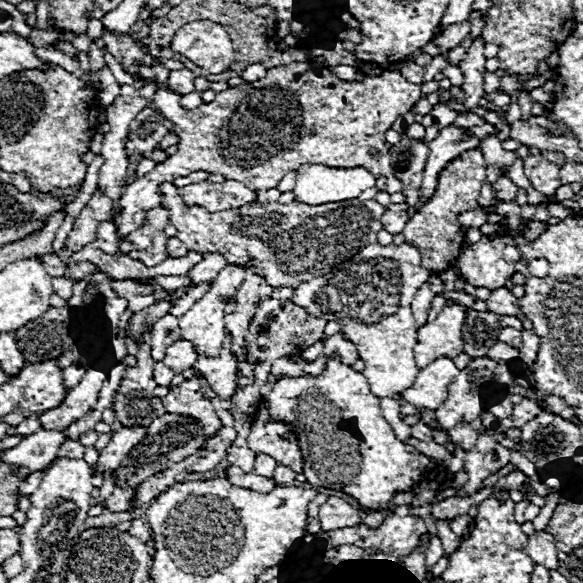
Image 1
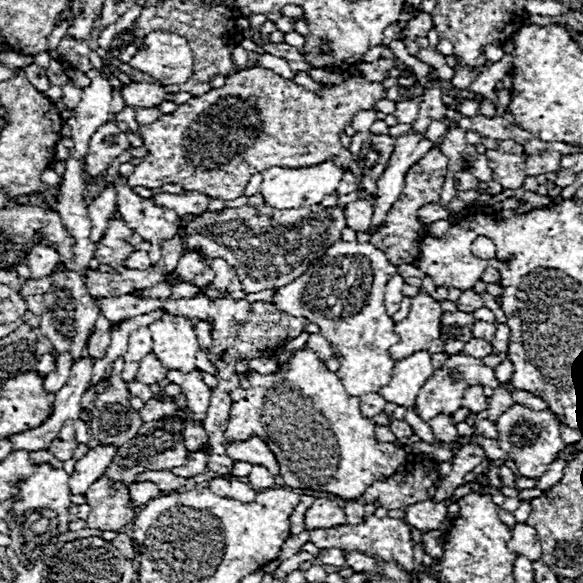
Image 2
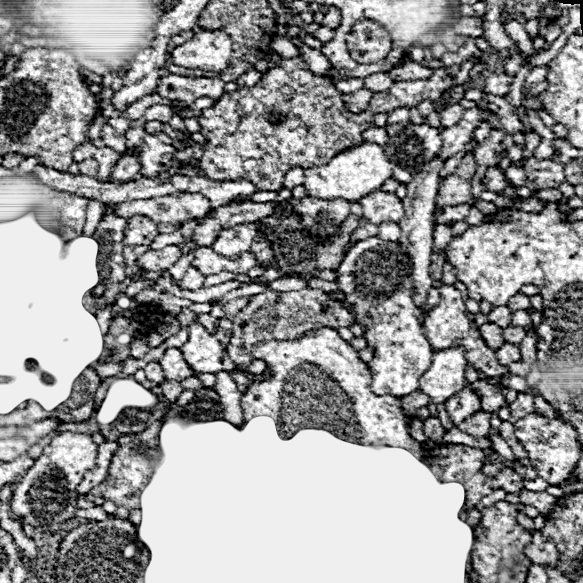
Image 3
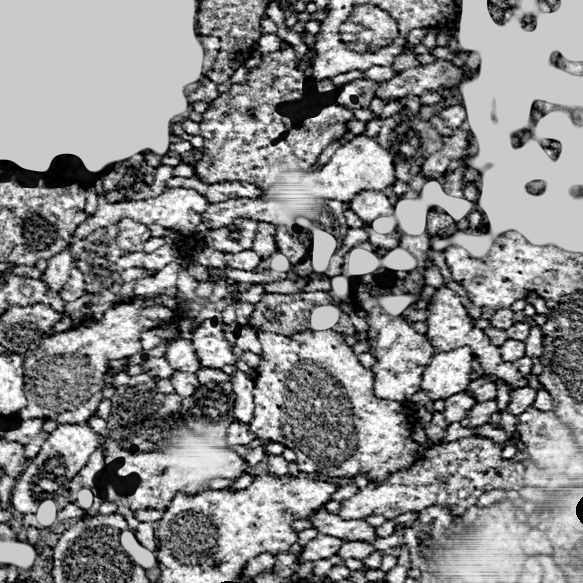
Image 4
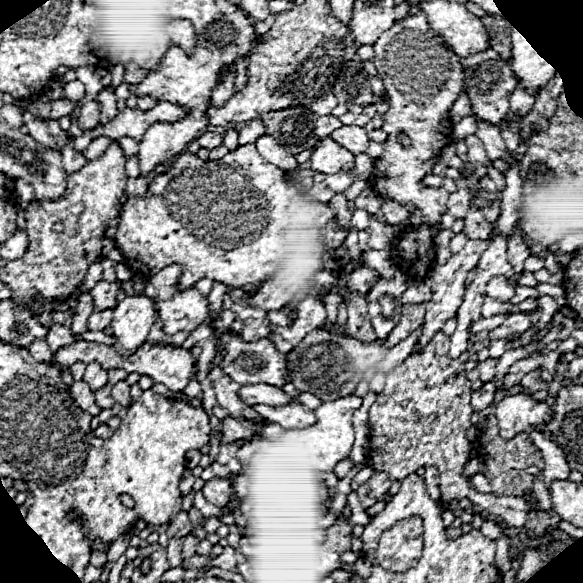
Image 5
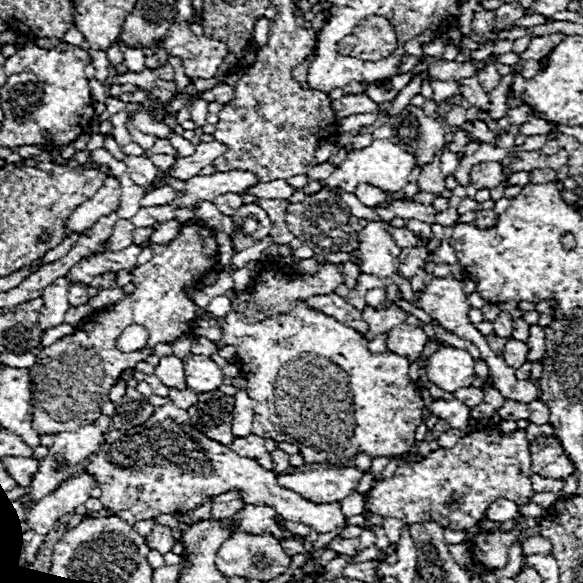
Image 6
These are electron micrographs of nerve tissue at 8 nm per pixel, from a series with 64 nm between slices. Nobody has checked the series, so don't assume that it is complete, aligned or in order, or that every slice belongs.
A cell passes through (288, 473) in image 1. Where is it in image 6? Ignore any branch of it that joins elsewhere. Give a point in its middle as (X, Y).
(280, 462)

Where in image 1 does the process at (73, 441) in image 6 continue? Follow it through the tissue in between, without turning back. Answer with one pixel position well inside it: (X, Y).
(61, 506)

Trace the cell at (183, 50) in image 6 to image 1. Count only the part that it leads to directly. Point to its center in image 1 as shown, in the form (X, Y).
(204, 42)

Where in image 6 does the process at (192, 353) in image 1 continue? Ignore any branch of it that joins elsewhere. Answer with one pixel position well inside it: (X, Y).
(171, 372)

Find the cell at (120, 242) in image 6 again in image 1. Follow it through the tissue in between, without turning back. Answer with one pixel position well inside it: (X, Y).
(150, 239)

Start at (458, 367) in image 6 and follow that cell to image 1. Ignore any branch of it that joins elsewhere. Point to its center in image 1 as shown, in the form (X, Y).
(432, 386)

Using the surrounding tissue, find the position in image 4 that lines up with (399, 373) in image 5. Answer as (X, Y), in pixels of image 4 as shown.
(259, 177)

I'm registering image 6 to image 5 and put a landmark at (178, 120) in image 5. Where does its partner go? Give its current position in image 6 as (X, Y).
(290, 496)

